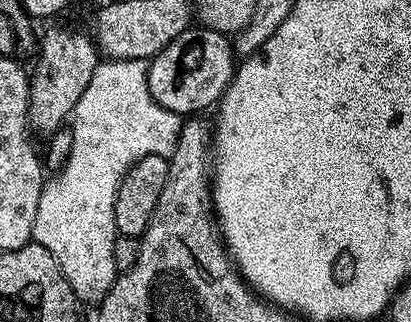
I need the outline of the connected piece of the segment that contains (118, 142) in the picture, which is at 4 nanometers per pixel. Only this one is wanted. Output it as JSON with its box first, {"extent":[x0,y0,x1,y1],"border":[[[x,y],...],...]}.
{"extent":[32,60,182,306],"border":[[[146,60],[98,61],[87,89],[80,96],[79,103],[71,115],[69,129],[72,132],[72,144],[67,164],[41,187],[35,224],[32,225],[32,241],[47,248],[55,256],[78,301],[87,306],[98,305],[119,277],[114,258],[114,242],[119,236],[114,218],[114,202],[126,172],[149,155],[171,158],[178,144],[182,117],[155,101],[147,84],[148,75]]]}

